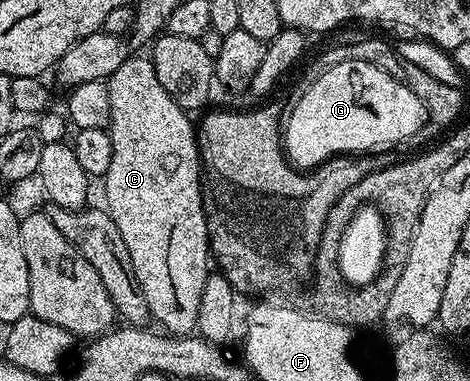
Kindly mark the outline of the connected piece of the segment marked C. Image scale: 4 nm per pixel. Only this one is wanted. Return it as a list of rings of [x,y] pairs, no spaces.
[[[132,55],[125,59],[125,63],[121,63],[121,67],[117,67],[117,71],[113,71],[113,75],[106,80],[109,93],[109,111],[111,112],[111,122],[109,132],[111,142],[113,143],[113,159],[109,163],[109,171],[106,177],[102,178],[101,185],[107,192],[107,203],[105,209],[111,214],[111,217],[117,228],[121,231],[121,236],[125,239],[125,244],[129,249],[129,256],[132,260],[132,269],[136,273],[137,281],[141,285],[141,289],[145,295],[145,301],[148,304],[148,310],[151,312],[151,321],[156,326],[162,327],[171,335],[187,335],[196,328],[198,323],[197,307],[201,307],[201,291],[205,288],[205,279],[209,276],[209,254],[211,245],[207,241],[207,229],[205,211],[203,210],[203,195],[201,182],[201,164],[199,143],[197,140],[197,129],[189,118],[188,110],[181,108],[173,99],[173,95],[169,95],[169,91],[165,91],[165,87],[161,87],[161,79],[157,79],[157,71],[153,67],[150,56]]]

